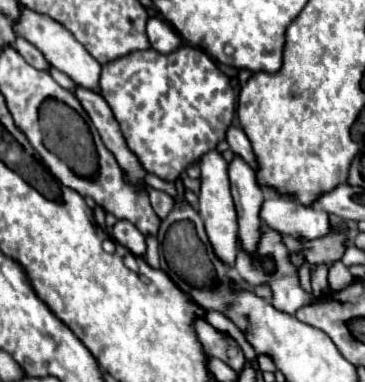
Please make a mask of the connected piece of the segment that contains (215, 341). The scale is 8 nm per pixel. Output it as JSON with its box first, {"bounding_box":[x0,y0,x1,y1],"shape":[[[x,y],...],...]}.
{"bounding_box":[193,319,235,361],"shape":[[[195,319],[193,321],[197,339],[205,351],[207,357],[219,357],[223,361],[227,361],[227,349],[229,345],[235,345],[235,341],[231,337],[225,337],[221,331],[213,329],[205,319]]]}

